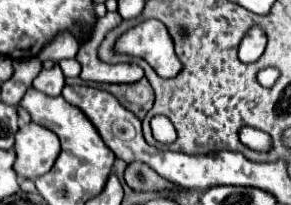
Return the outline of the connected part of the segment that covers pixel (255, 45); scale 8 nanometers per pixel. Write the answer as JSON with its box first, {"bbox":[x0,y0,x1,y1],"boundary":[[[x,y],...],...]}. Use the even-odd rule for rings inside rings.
{"bbox":[238,27,266,63],"boundary":[[[254,27],[244,37],[244,41],[241,41],[238,48],[238,57],[244,63],[252,63],[252,61],[256,61],[264,53],[264,47],[266,47],[266,35],[264,35],[262,29]]]}

